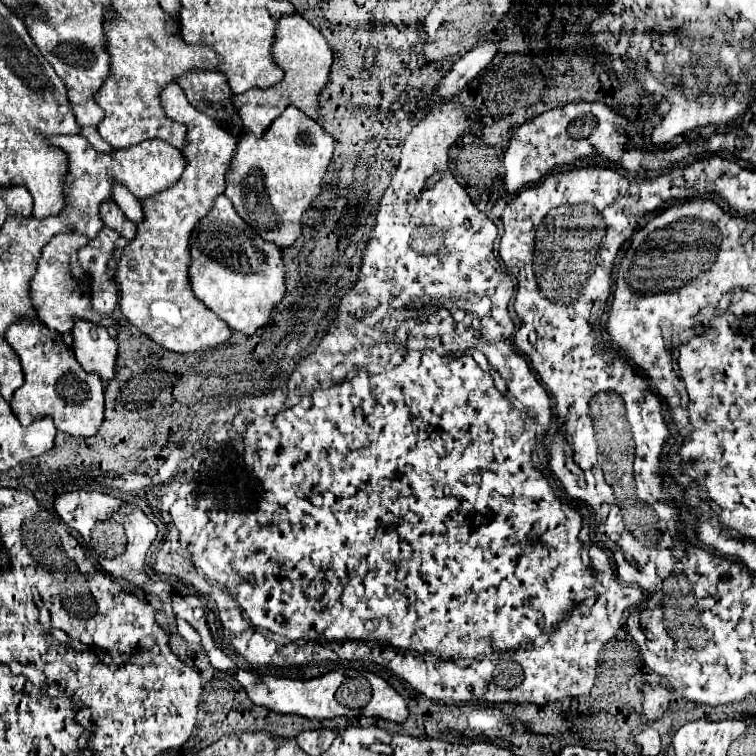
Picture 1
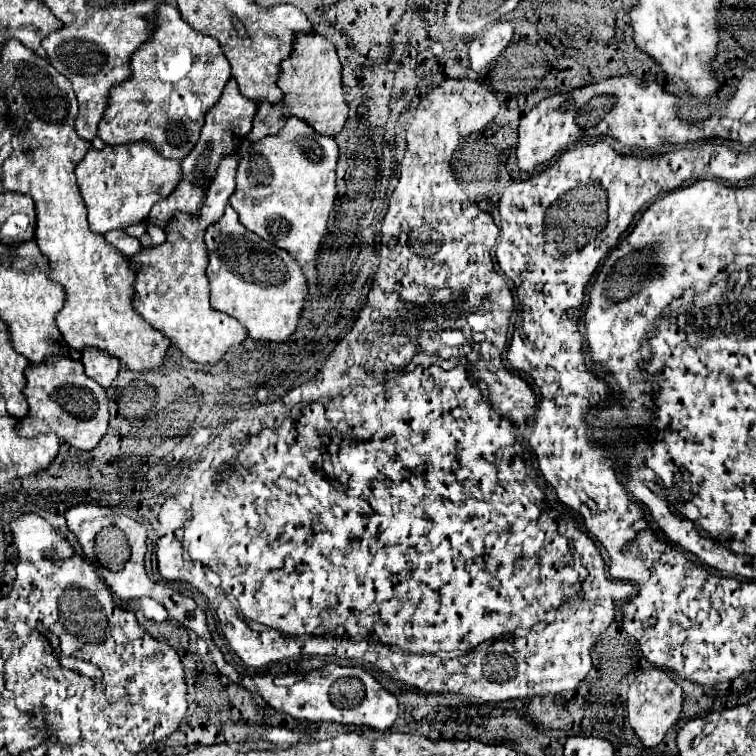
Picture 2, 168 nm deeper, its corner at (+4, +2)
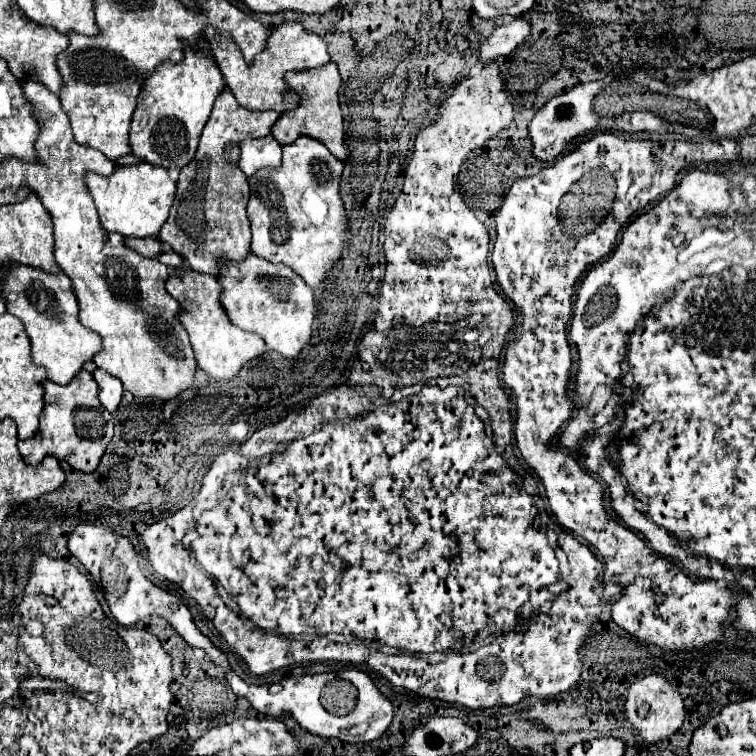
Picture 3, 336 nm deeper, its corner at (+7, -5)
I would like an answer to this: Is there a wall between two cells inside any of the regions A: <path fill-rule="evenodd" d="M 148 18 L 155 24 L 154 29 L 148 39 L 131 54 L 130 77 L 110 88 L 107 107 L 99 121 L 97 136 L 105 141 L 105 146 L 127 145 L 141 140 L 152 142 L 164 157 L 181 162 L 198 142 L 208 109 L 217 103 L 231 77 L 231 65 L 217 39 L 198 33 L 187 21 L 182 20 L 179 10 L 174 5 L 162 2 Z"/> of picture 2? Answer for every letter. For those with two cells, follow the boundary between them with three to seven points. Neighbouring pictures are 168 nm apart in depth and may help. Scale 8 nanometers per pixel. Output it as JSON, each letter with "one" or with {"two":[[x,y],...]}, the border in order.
{"A":"one"}

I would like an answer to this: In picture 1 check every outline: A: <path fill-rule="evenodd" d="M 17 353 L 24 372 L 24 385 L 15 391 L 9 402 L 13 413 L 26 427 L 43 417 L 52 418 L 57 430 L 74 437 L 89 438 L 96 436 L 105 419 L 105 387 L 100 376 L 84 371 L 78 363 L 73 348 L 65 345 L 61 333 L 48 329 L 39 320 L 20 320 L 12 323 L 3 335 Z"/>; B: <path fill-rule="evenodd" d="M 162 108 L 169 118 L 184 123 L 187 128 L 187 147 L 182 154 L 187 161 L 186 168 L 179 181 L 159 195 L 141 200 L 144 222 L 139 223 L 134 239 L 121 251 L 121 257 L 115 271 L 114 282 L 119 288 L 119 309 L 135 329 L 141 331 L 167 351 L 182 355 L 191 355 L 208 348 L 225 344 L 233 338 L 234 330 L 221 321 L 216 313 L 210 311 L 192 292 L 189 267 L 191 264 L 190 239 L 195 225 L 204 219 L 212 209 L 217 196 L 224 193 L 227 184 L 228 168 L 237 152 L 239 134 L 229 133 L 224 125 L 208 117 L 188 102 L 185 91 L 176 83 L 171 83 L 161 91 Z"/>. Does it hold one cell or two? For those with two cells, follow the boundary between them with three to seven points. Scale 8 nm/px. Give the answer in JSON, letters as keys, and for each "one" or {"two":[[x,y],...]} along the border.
{"A":"one","B":"one"}

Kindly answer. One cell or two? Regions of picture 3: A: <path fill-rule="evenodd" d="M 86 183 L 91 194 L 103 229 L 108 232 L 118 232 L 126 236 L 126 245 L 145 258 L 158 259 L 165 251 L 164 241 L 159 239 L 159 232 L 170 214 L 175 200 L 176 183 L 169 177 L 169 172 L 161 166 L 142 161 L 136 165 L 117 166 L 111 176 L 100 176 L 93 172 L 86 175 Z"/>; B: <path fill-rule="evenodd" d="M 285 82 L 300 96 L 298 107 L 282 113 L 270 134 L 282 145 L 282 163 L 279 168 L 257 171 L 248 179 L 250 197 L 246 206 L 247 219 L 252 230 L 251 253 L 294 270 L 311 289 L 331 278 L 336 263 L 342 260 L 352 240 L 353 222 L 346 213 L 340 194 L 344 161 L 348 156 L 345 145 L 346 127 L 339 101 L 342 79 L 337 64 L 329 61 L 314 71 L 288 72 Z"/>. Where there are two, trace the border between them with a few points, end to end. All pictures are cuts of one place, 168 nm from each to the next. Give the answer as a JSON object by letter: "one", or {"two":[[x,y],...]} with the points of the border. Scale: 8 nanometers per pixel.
{"A":{"two":[[157,237],[130,236],[126,238]]},"B":{"two":[[282,145],[291,143],[301,135],[308,135],[320,141],[337,158],[343,161]]}}

